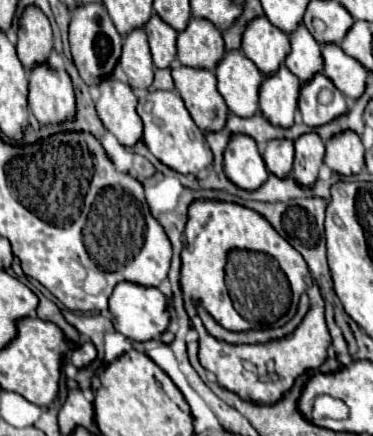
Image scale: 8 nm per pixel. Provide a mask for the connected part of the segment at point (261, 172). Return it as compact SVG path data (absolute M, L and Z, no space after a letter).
M234 135L224 153L224 173L240 189L254 191L266 183L268 171L258 145L248 135Z

